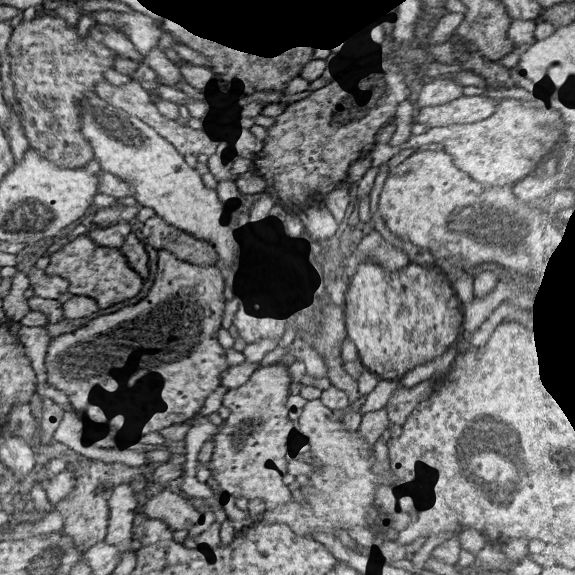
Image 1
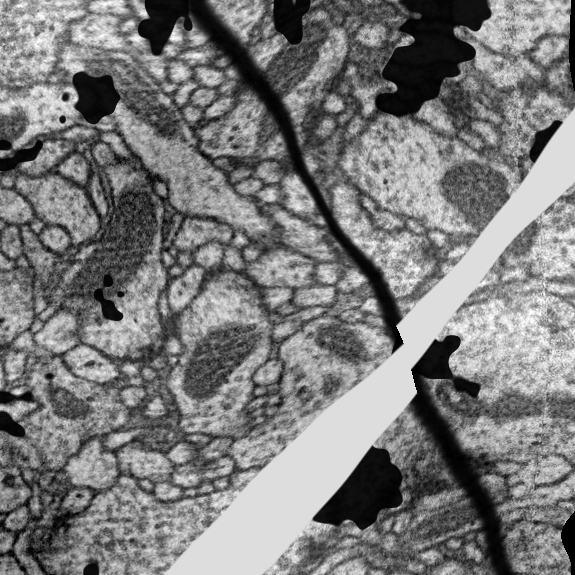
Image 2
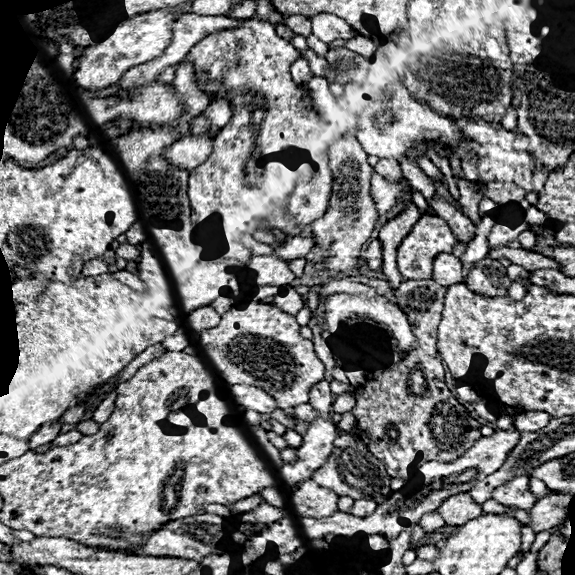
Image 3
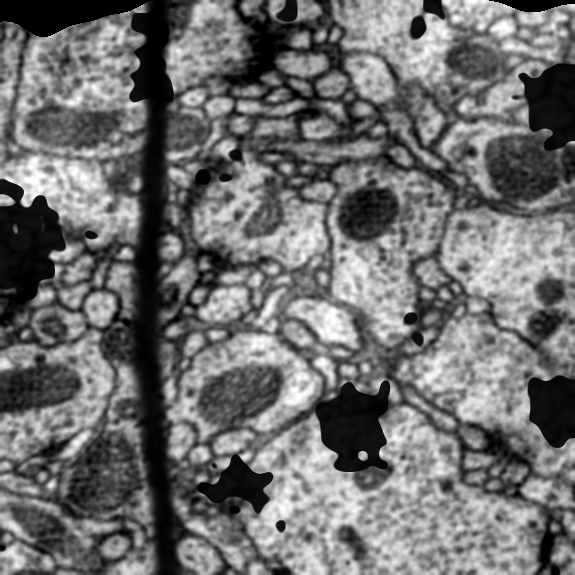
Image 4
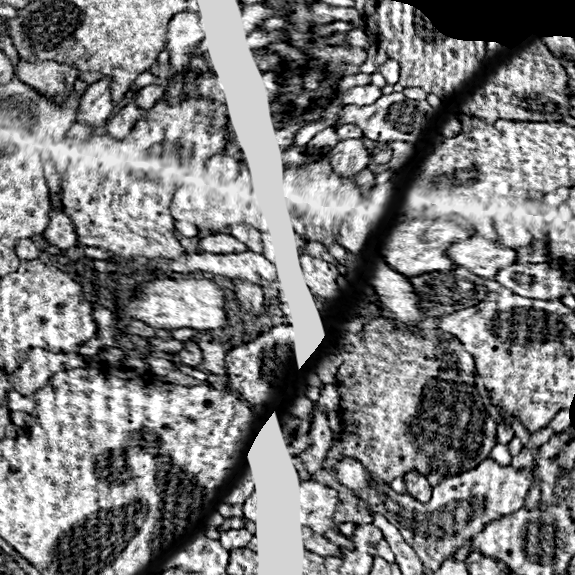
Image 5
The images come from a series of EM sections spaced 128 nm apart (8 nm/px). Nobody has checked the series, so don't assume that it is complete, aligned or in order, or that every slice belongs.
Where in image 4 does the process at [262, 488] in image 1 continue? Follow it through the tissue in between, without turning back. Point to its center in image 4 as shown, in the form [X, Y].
[254, 382]

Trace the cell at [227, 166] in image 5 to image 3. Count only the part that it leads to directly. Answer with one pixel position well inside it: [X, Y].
[192, 153]

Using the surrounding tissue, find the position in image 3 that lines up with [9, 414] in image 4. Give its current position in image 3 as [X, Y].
[537, 371]

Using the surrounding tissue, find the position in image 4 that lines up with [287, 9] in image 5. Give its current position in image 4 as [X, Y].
[317, 42]

